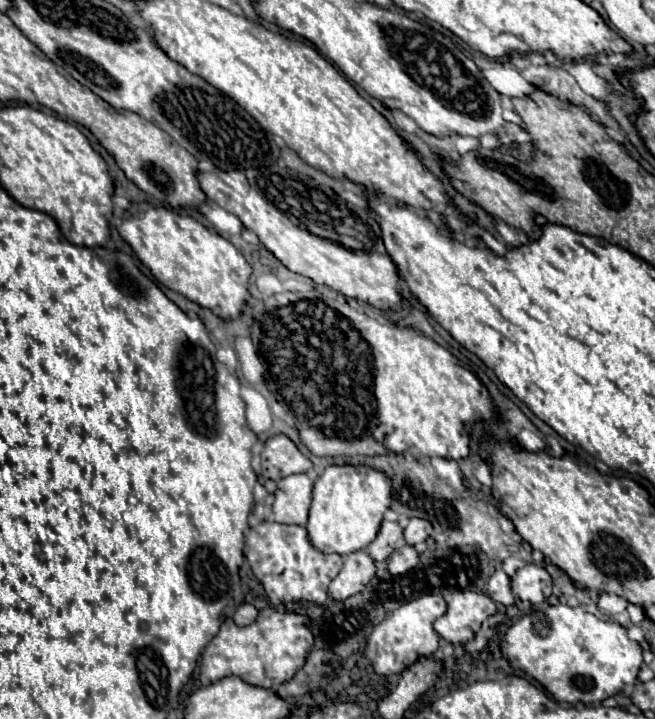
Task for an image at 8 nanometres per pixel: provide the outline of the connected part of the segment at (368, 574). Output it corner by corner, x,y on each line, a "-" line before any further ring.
366,550
352,552
344,556
344,566
340,574
330,582
328,594
334,600
346,600
366,588
366,584
374,578
376,566
372,556
368,556

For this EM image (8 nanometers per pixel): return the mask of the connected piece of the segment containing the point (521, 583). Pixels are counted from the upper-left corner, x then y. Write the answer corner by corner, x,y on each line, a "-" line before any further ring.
526,564
512,576
512,590
520,600
542,604
552,596
552,578
542,566

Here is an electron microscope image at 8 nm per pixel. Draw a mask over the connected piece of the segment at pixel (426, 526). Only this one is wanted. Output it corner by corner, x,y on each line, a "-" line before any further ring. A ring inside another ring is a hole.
412,518
410,524
404,528
404,540
412,546
424,542
432,534
432,524
422,518

